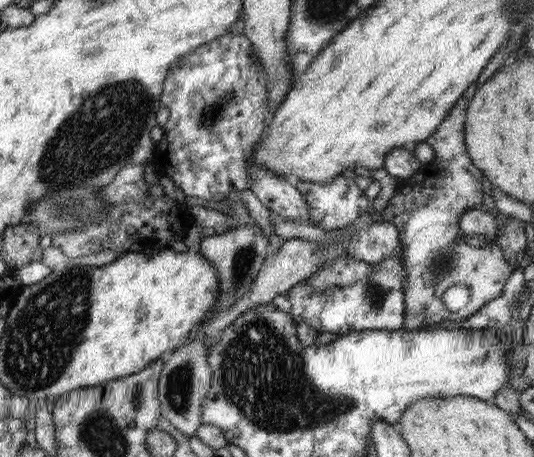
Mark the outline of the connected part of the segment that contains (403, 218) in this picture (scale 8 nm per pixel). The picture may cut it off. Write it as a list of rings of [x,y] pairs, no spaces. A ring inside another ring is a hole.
[[[475,85],[470,86],[465,94],[454,104],[450,113],[444,118],[444,121],[436,128],[436,131],[425,142],[433,147],[435,156],[434,163],[436,169],[432,169],[430,175],[438,177],[438,193],[428,194],[422,191],[408,190],[407,182],[401,181],[397,185],[395,195],[387,202],[386,207],[382,209],[384,222],[390,223],[396,227],[400,235],[400,258],[404,264],[404,329],[420,330],[434,326],[443,321],[454,321],[456,317],[462,320],[467,320],[474,311],[483,308],[492,299],[497,299],[502,295],[504,285],[508,282],[508,278],[512,276],[513,268],[508,265],[508,261],[504,261],[504,253],[500,248],[489,246],[487,248],[474,248],[465,243],[462,239],[462,234],[458,227],[458,219],[466,211],[478,209],[482,204],[482,176],[483,173],[478,169],[469,158],[465,143],[465,117],[468,104],[472,96],[477,90]],[[454,285],[464,285],[472,291],[472,301],[476,299],[474,307],[468,305],[468,311],[472,313],[457,313],[446,309],[442,301],[442,295],[446,289],[454,287]]]

